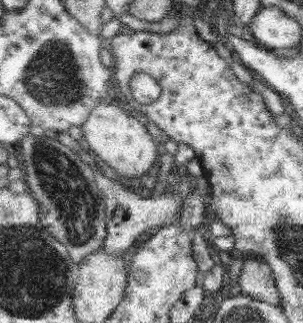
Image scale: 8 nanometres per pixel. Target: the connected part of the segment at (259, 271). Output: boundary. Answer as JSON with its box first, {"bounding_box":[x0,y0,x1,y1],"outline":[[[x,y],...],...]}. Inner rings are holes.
{"bounding_box":[237,258,281,306],"outline":[[[244,258],[237,282],[240,293],[276,306],[281,305],[281,294],[275,282],[273,268],[265,260]]]}

